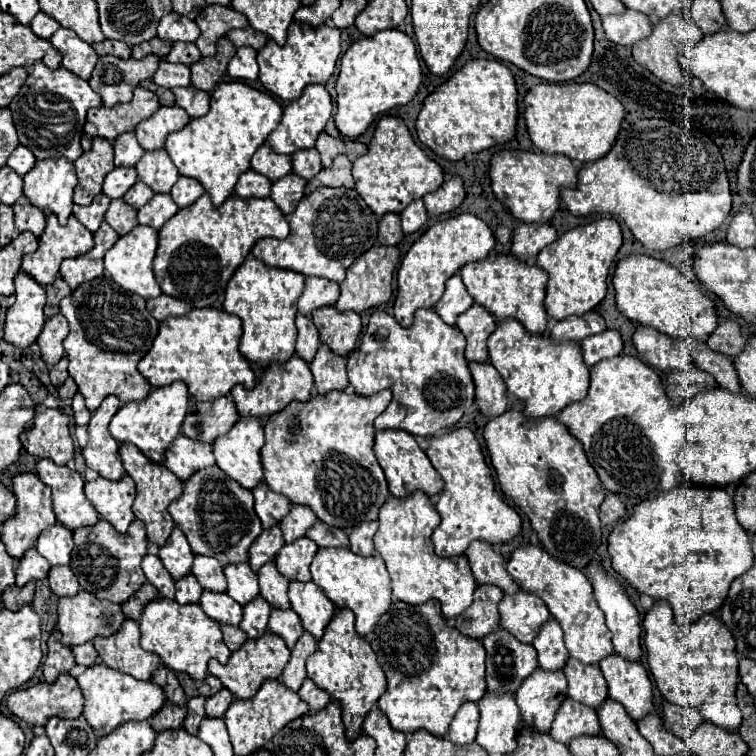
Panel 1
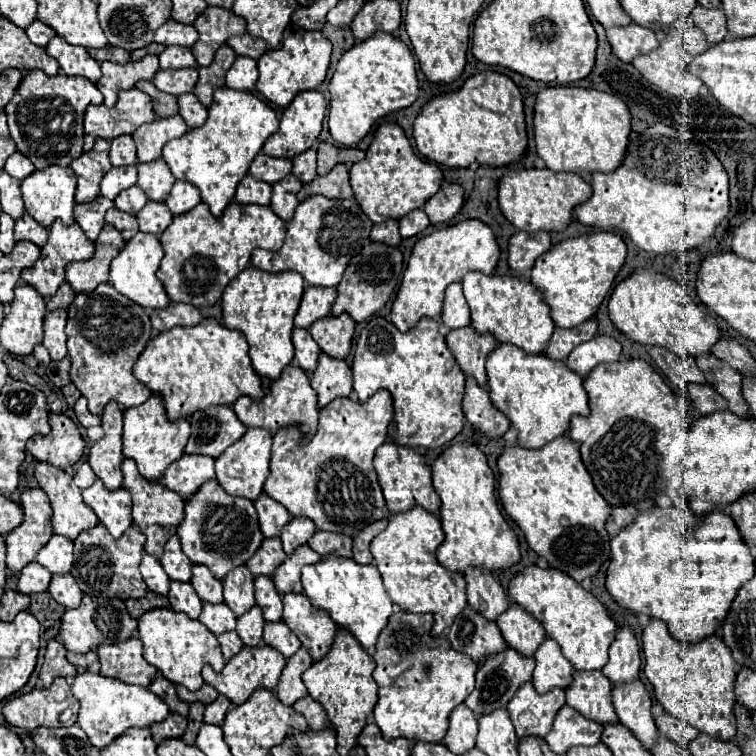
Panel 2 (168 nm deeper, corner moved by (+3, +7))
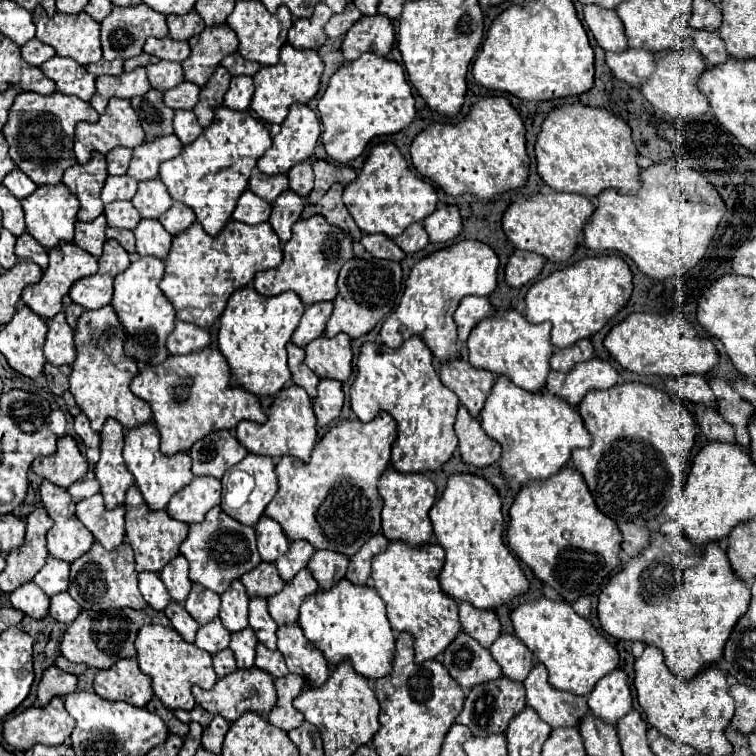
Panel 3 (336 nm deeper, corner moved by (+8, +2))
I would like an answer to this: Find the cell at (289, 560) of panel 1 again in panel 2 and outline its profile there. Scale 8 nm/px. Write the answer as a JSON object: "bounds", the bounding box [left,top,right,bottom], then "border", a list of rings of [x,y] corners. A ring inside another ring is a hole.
{"bounds":[274,545,322,595],"border":[[[300,545],[286,561],[274,571],[274,585],[280,595],[286,593],[302,593],[302,583],[300,583],[300,569],[304,565],[312,565],[314,561],[320,561],[322,557],[314,553],[308,545]]]}

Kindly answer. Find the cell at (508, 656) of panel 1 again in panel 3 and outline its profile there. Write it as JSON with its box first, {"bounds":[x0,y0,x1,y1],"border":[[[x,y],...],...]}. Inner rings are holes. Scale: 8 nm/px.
{"bounds":[457,676,525,736],"border":[[[501,676],[491,682],[483,682],[479,686],[473,686],[467,692],[465,706],[461,714],[457,716],[457,722],[469,726],[473,736],[485,736],[485,734],[495,734],[495,732],[505,732],[509,720],[525,706],[525,688],[523,682],[513,682],[507,676]]]}

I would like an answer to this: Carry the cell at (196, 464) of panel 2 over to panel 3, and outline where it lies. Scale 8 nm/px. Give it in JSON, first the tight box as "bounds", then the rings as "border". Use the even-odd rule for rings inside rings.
{"bounds":[167,476,221,524],"border":[[[195,476],[183,490],[171,496],[167,504],[167,512],[189,524],[201,522],[205,514],[221,502],[221,482],[213,476]]]}

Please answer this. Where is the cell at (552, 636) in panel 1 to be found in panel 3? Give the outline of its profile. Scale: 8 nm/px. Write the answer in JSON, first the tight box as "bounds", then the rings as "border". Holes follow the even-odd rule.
{"bounds":[523,662,589,728],"border":[[[541,662],[533,666],[523,686],[527,690],[527,704],[533,706],[551,728],[577,726],[581,714],[589,710],[585,696],[551,686],[549,672]]]}

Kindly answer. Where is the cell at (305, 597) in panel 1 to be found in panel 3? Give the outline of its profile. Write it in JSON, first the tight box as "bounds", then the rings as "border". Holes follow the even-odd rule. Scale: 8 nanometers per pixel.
{"bounds":[277,622,331,686],"border":[[[297,622],[279,626],[277,648],[285,656],[289,672],[305,676],[309,684],[321,686],[329,678],[331,668],[329,662],[325,660],[325,654],[321,654],[317,646],[311,646],[311,642],[307,642]]]}

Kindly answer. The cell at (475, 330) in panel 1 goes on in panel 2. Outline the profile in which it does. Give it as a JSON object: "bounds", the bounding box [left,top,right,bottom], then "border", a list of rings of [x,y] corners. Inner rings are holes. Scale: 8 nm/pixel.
{"bounds":[446,325,498,387],"border":[[[468,325],[464,329],[450,331],[450,335],[446,337],[446,345],[448,345],[450,353],[454,355],[454,359],[458,361],[464,375],[476,379],[476,383],[480,387],[486,387],[484,363],[486,363],[488,353],[492,353],[496,349],[498,341],[490,333],[478,335],[472,329],[472,325]]]}

